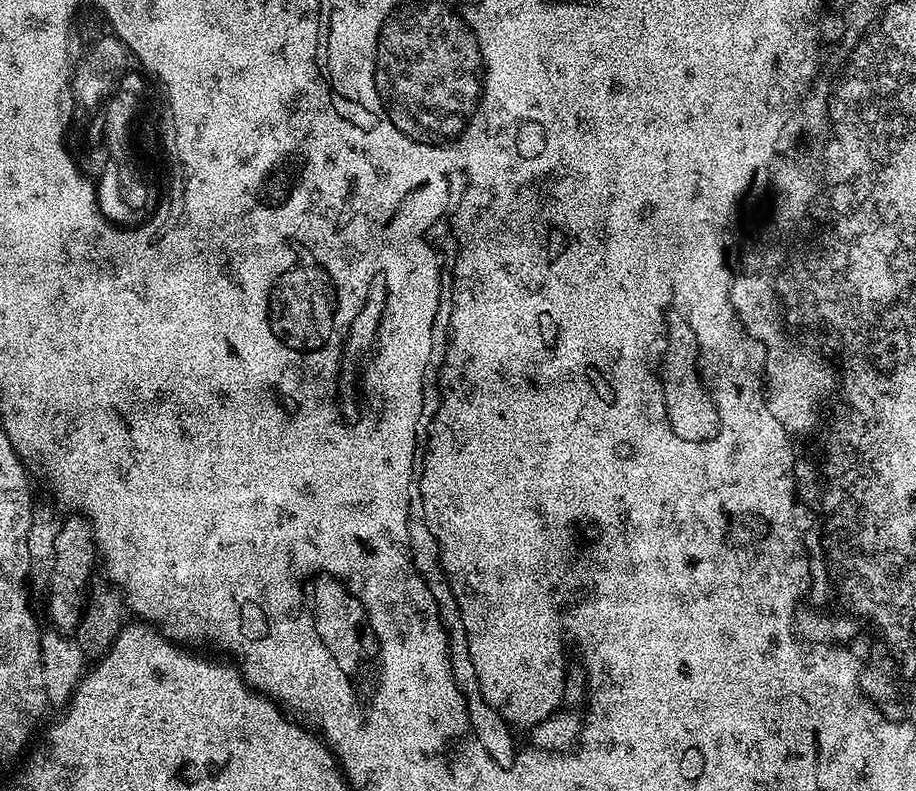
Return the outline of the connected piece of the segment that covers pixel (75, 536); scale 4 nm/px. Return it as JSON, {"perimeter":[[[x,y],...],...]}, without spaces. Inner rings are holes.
{"perimeter":[[[72,514],[60,526],[58,542],[54,550],[54,574],[50,574],[50,586],[46,593],[48,616],[55,631],[65,634],[75,633],[84,613],[84,603],[88,601],[92,567],[97,567],[98,553],[96,541],[92,538],[92,525],[85,517]]]}

